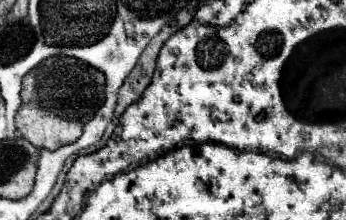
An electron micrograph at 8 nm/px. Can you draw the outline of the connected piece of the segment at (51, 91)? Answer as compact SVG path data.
M54 56L32 68L22 82L22 106L16 112L16 128L36 148L58 150L82 134L82 126L104 100L104 76L82 60Z

